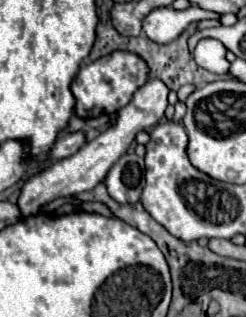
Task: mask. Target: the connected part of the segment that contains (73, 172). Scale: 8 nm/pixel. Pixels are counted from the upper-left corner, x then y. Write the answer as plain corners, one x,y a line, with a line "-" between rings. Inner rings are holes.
150,80
148,84
144,84
134,94
130,104
124,106
118,112
120,118
118,118
116,126
108,128
106,132
102,132
92,142
86,142
76,154
72,154
68,158
62,158
62,160
56,160
48,168
44,168
38,174
26,178
26,182
22,186
22,192
20,192
20,198
18,198
18,208
20,208
22,218
38,214
42,206
46,206
48,202
52,202
56,198
76,196
76,194
92,190
96,184
100,184
106,178
112,164
128,150
128,146
136,138
136,134
142,132
142,130
152,128
154,124
158,124
164,118
164,110
168,106
166,98
168,98
168,88
160,80

